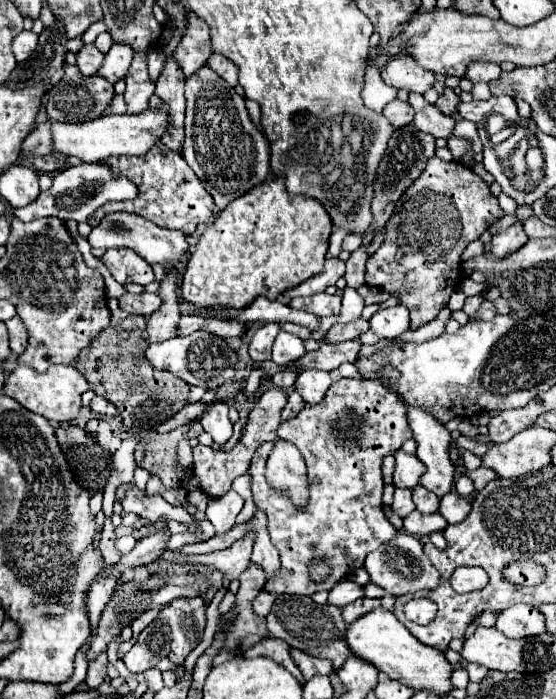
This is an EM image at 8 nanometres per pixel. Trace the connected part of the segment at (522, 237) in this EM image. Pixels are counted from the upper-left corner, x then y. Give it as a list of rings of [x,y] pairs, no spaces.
[[[515,223],[507,231],[501,231],[501,233],[493,235],[493,239],[491,239],[491,255],[495,259],[503,259],[505,255],[521,249],[525,241],[527,241],[527,235],[523,231],[523,225]]]

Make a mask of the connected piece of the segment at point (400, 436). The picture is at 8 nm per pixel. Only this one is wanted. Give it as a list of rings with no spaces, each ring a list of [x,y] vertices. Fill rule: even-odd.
[[[337,379],[331,383],[329,391],[325,393],[325,399],[317,405],[305,405],[301,413],[295,419],[289,419],[281,423],[277,429],[277,437],[295,443],[295,447],[301,451],[305,463],[307,463],[307,483],[309,483],[309,499],[303,509],[299,509],[283,491],[273,491],[265,479],[265,463],[273,449],[273,441],[263,443],[253,459],[251,459],[251,491],[255,497],[255,505],[267,513],[269,519],[269,535],[271,543],[279,551],[279,571],[265,581],[265,591],[271,595],[281,593],[295,593],[295,595],[313,595],[321,589],[331,589],[341,577],[351,575],[355,569],[363,567],[367,553],[375,551],[381,543],[393,539],[397,535],[397,529],[385,519],[383,515],[383,477],[381,477],[381,459],[397,451],[403,441],[411,437],[411,429],[407,425],[407,413],[405,405],[399,401],[399,397],[379,383],[377,379]],[[311,561],[325,561],[331,569],[331,575],[323,579],[321,583],[311,579]]]

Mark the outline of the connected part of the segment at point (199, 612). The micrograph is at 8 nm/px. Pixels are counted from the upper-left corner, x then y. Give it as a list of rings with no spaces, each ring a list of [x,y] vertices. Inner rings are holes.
[[[177,597],[163,605],[157,615],[171,629],[171,653],[169,659],[175,665],[183,665],[185,657],[197,647],[205,629],[205,603],[201,597]]]

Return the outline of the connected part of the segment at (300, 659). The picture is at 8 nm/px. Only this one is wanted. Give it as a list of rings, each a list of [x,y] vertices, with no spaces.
[[[291,649],[291,657],[297,663],[297,667],[301,669],[303,677],[309,681],[315,675],[331,675],[333,673],[333,663],[329,663],[327,659],[319,659],[319,657],[311,657],[299,649]]]

